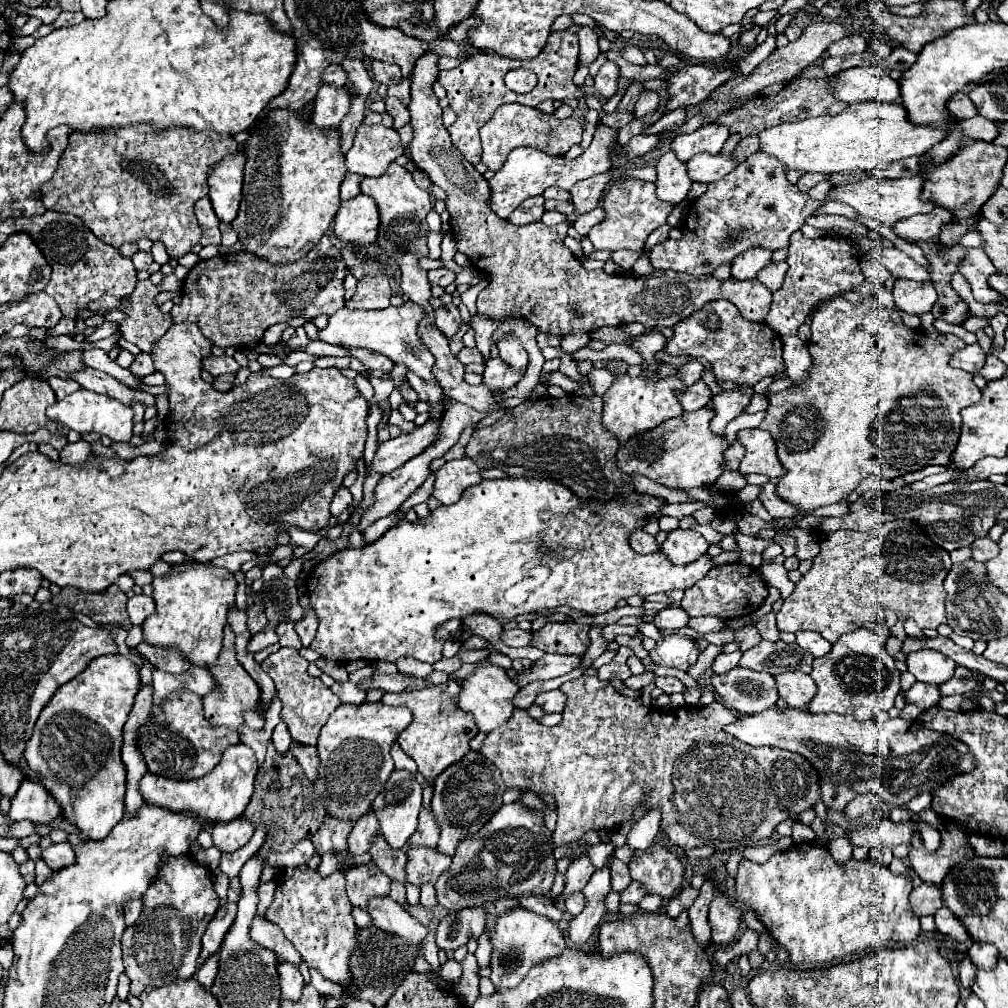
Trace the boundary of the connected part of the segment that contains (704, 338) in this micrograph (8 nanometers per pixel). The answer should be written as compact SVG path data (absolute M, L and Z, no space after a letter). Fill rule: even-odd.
M715 301L707 303L699 315L691 319L679 321L673 327L673 337L665 345L665 353L669 355L691 355L691 357L705 357L717 381L733 381L737 385L755 385L765 377L777 377L785 373L785 363L781 359L781 335L775 333L767 323L747 321L739 315L737 307L729 301ZM707 315L717 315L719 323L717 329L705 327Z

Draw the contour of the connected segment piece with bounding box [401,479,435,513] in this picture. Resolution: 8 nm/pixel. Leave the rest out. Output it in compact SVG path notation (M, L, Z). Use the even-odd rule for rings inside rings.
M427 479L403 505L401 505L401 511L405 513L407 509L411 509L411 507L415 507L417 503L423 503L423 501L427 501L429 497L431 497L431 491L433 491L433 483L435 483L435 479Z

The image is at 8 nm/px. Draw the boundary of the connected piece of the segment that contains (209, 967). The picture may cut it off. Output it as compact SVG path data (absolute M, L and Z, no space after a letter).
M215 953L215 955L211 955L201 967L199 967L199 971L197 971L197 981L203 985L203 987L211 987L213 985L213 979L215 979L215 975L217 975L217 961L219 961L219 955Z

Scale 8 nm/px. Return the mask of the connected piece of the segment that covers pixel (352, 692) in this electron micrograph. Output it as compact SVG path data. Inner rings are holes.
M351 681L347 683L333 683L331 691L341 699L341 703L351 703L351 705L361 705L365 701L365 695L361 689L357 689Z

